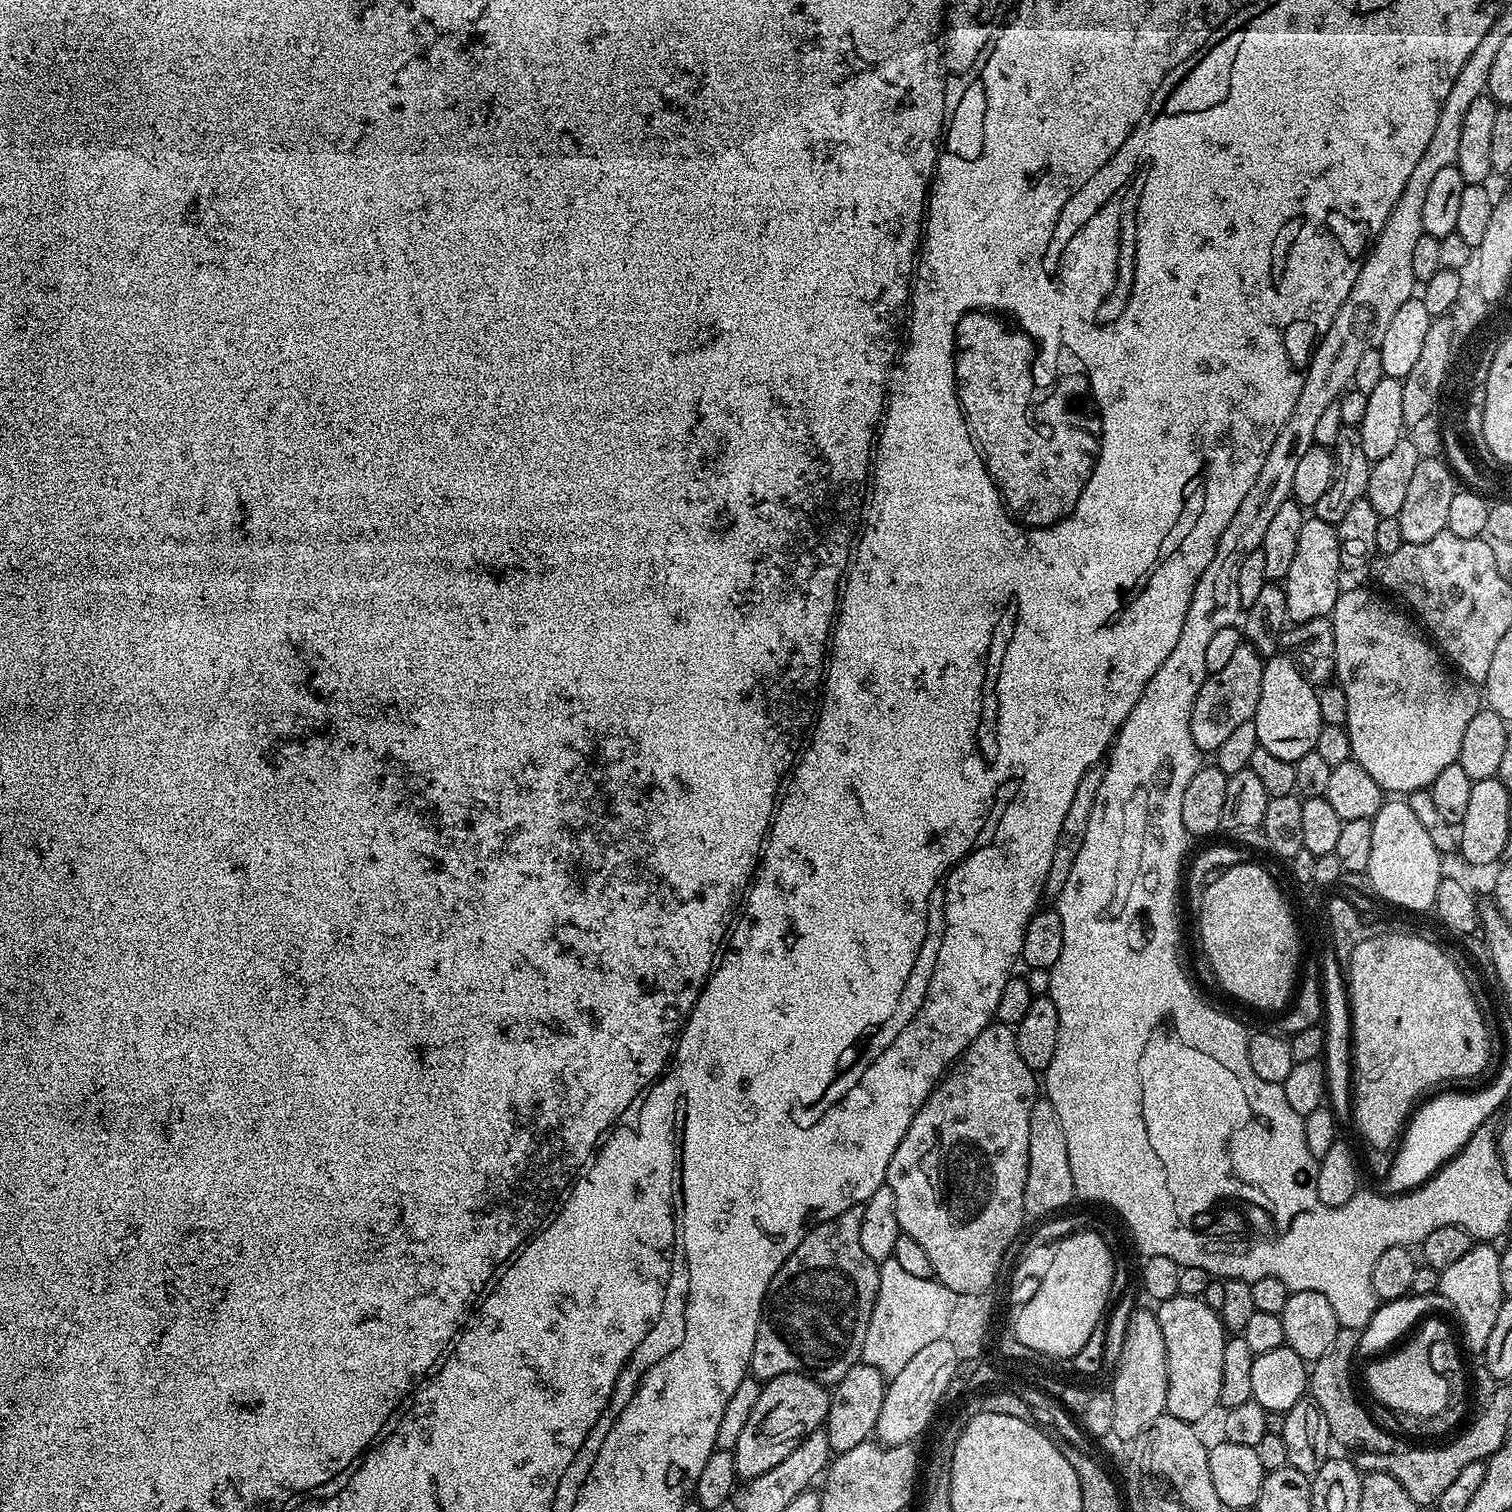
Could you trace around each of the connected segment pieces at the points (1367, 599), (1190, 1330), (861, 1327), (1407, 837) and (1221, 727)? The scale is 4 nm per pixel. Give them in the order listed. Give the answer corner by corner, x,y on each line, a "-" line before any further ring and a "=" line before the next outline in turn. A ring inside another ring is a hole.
1345,587
1341,591
1330,617
1334,626
1335,679
1346,694
1346,727
1352,759
1370,774
1370,778
1374,778
1374,782
1378,782
1385,793
1419,792
1432,785
1446,766
1459,761
1462,733
1470,718
1480,711
1482,696
1476,693
1479,692
1477,685
1449,667
1445,657
1415,623
1412,625
1402,613
1395,612
1383,600
1385,597
1380,596
1375,596
1368,588
=
1179,1294
1159,1301
1154,1308
1158,1326
1162,1326
1162,1339
1166,1341
1166,1412
1174,1418
1182,1418
1186,1423
1195,1425
1197,1421
1218,1408
1222,1390
1222,1350
1226,1339
1224,1321
1217,1312
1206,1306
1204,1299
1198,1296
=
858,1207
838,1214
838,1218
817,1224
809,1230
806,1238
802,1238
794,1254
786,1258
778,1274
774,1274
754,1338
750,1372
757,1380
763,1382
778,1378
778,1374
802,1372
825,1386
835,1386
846,1370
861,1363
866,1326
870,1326
880,1281
878,1264
862,1250
859,1238
862,1220
863,1207
=
1400,798
1389,799
1371,822
1374,839
1366,879
1372,883
1373,890
1382,899
1389,900
1400,908
1409,908
1412,912
1424,912
1428,908
1429,911
1436,903
1438,882
1442,878
1442,871
1440,872
1442,853
1434,846
1434,842
1430,842
1430,834
1426,834
1426,829
1422,827
1422,822
1418,822
1414,810
1410,810
1408,803
=
1242,642
1228,659
1226,667
1211,673
1204,681
1202,690
1198,690
1194,710
1190,714
1190,734
1194,738
1194,746
1200,753
1215,754
1218,746
1226,742
1226,737
1236,727
1255,717
1258,698
1262,694
1264,662
1265,657
1259,656
1251,644

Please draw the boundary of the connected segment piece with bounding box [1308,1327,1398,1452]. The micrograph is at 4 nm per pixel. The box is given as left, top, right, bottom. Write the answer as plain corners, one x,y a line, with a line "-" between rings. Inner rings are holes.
1341,1328
1334,1334
1334,1342
1318,1358
1310,1368
1308,1386
1311,1399
1322,1410
1326,1418
1326,1426
1333,1441
1344,1448
1352,1448
1356,1452
1395,1452
1398,1444
1384,1428
1376,1425
1376,1420
1360,1405
1356,1392
1352,1389
1352,1356
1357,1355
1360,1332
1355,1328

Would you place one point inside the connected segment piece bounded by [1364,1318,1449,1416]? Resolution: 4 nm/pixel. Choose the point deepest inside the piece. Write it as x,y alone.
1406,1380

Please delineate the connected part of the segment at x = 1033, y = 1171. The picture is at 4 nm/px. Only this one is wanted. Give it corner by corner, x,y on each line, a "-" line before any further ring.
1037,1098
1030,1110
1030,1154
1024,1191
1025,1213
1029,1217
1051,1217
1067,1209
1064,1207
1068,1203
1073,1203
1075,1190
1070,1154
1066,1154
1066,1134
1062,1134
1062,1122
1058,1122
1058,1110
1054,1110
1048,1099

